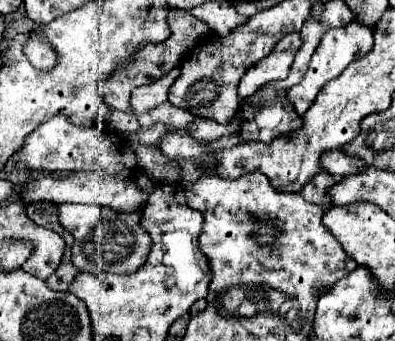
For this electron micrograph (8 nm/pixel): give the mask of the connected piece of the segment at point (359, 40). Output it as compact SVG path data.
M354 20L352 24L348 24L348 26L344 26L344 28L332 28L332 30L328 30L328 34L324 34L320 46L316 48L316 52L314 52L314 56L312 56L312 62L310 62L310 68L308 68L306 76L302 78L300 84L296 84L294 88L290 88L288 94L286 94L288 100L294 104L296 112L302 116L302 114L312 106L312 102L316 100L316 96L318 96L318 92L322 90L322 86L324 86L328 80L338 78L338 76L342 74L342 70L344 70L350 62L354 62L354 60L362 58L364 54L368 54L368 52L372 50L372 46L374 46L372 28L364 26L364 24L358 22L358 20Z

